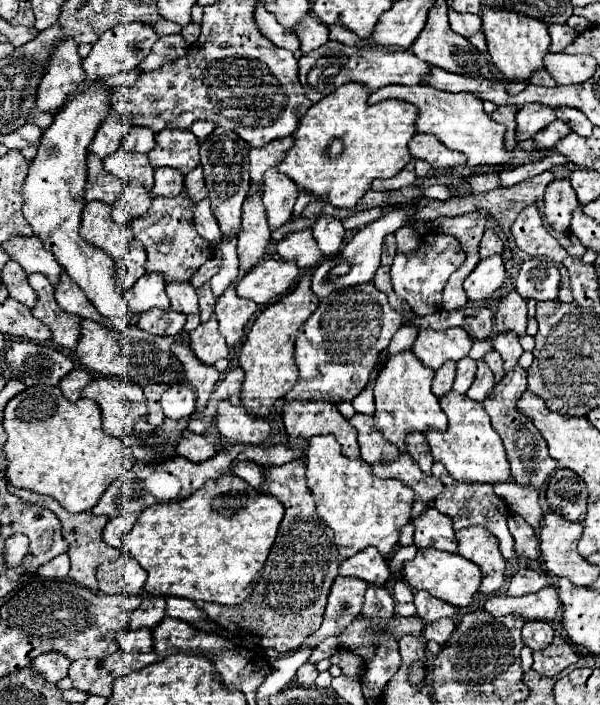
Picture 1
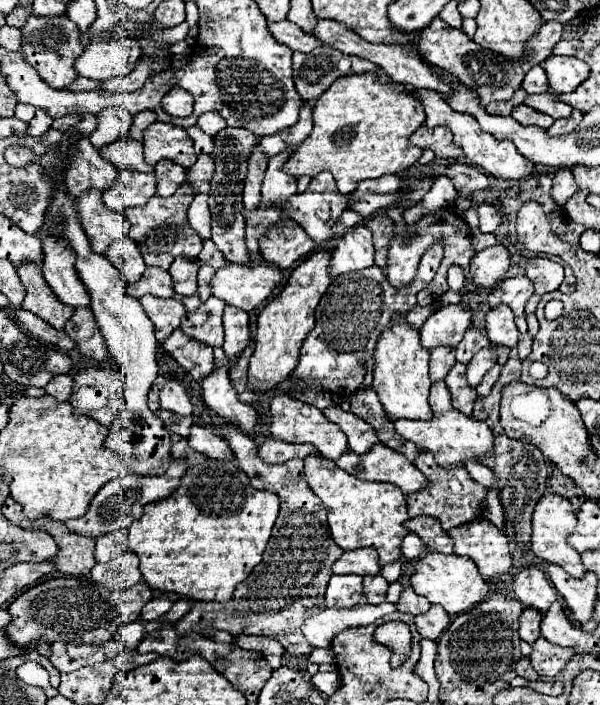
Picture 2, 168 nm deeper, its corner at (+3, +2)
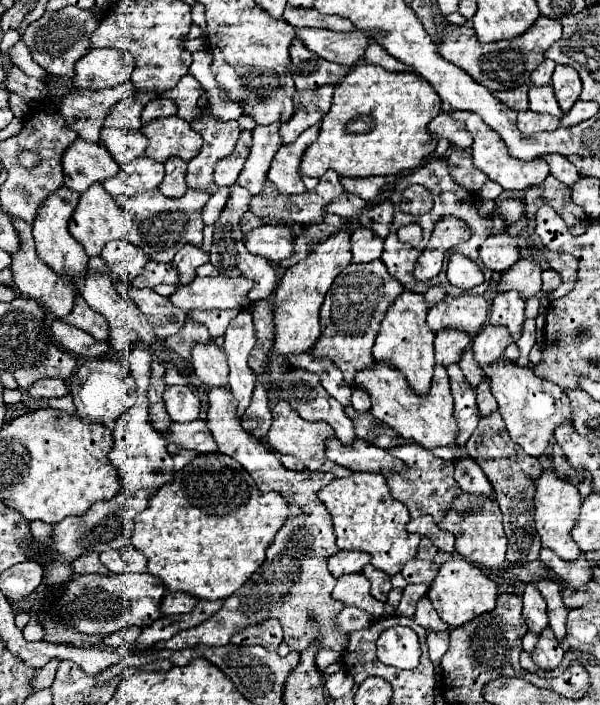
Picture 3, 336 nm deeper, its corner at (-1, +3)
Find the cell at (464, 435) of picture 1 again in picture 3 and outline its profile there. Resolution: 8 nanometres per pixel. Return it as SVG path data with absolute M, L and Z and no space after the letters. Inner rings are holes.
M378 365L370 369L362 369L354 377L354 387L362 389L372 399L372 415L380 421L384 421L388 427L392 427L400 437L414 439L418 445L426 449L456 445L456 419L452 415L452 393L448 385L448 373L444 365L434 367L434 379L432 387L426 393L426 397L418 397L408 385L406 377L398 373L398 369L390 369L390 365Z

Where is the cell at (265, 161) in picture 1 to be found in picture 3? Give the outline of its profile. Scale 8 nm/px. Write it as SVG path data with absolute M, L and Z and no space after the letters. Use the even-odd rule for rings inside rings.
M322 85L306 93L294 93L294 117L280 127L280 137L284 143L292 143L302 131L322 121L324 113L332 105L334 85Z

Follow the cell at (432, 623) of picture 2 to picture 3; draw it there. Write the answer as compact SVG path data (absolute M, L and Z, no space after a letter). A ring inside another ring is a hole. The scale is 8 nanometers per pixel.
M422 597L422 601L418 601L414 619L416 619L416 623L422 625L424 629L432 629L432 631L446 631L446 629L448 629L448 625L446 625L446 623L438 617L438 613L432 609L428 597Z

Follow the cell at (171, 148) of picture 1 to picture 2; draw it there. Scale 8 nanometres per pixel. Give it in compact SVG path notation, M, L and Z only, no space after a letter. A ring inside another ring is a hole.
M154 122L144 132L144 160L148 164L156 164L158 160L172 160L184 168L190 168L196 162L196 152L184 128Z

